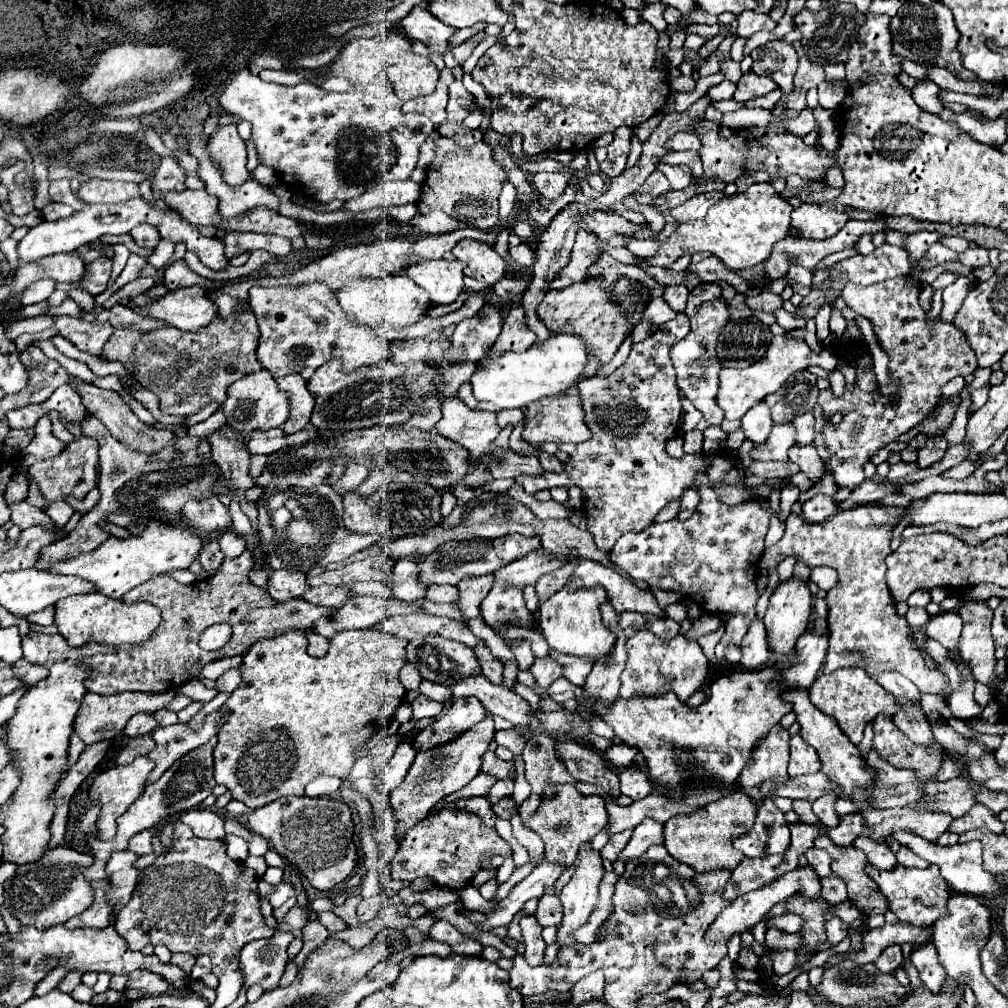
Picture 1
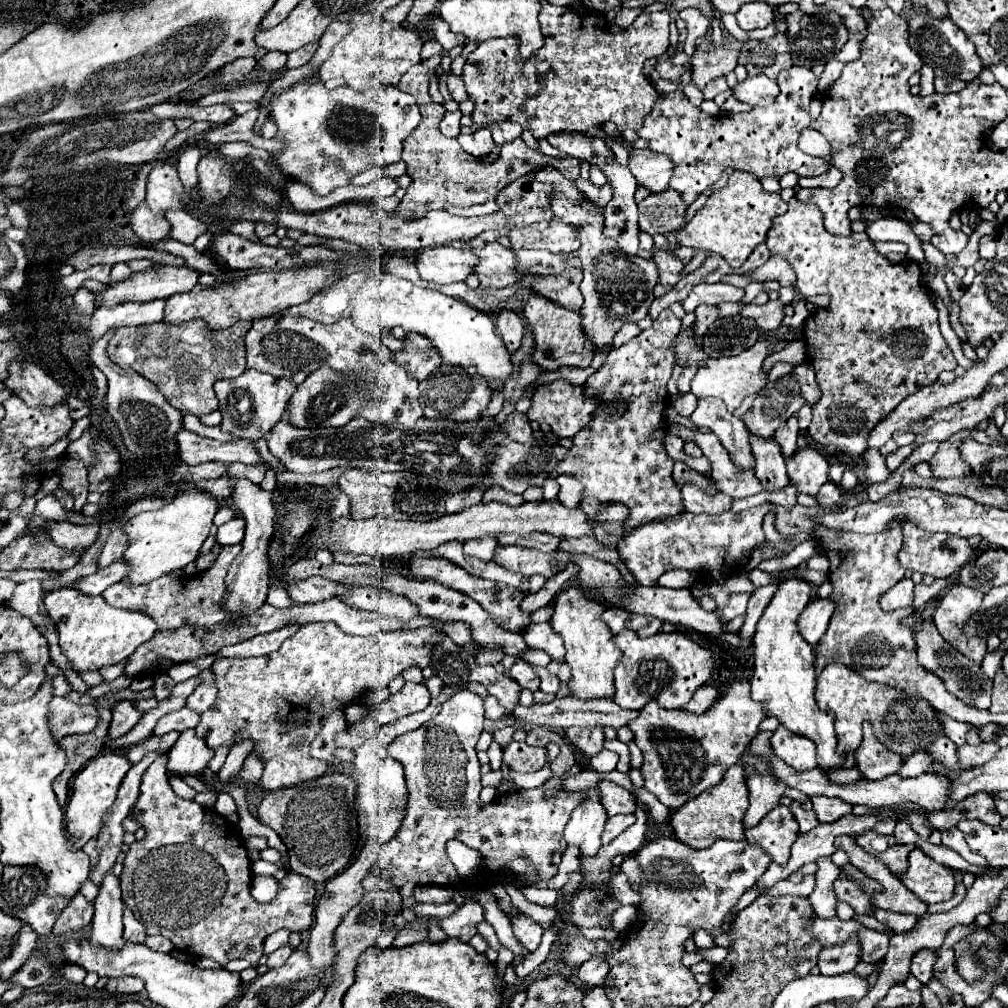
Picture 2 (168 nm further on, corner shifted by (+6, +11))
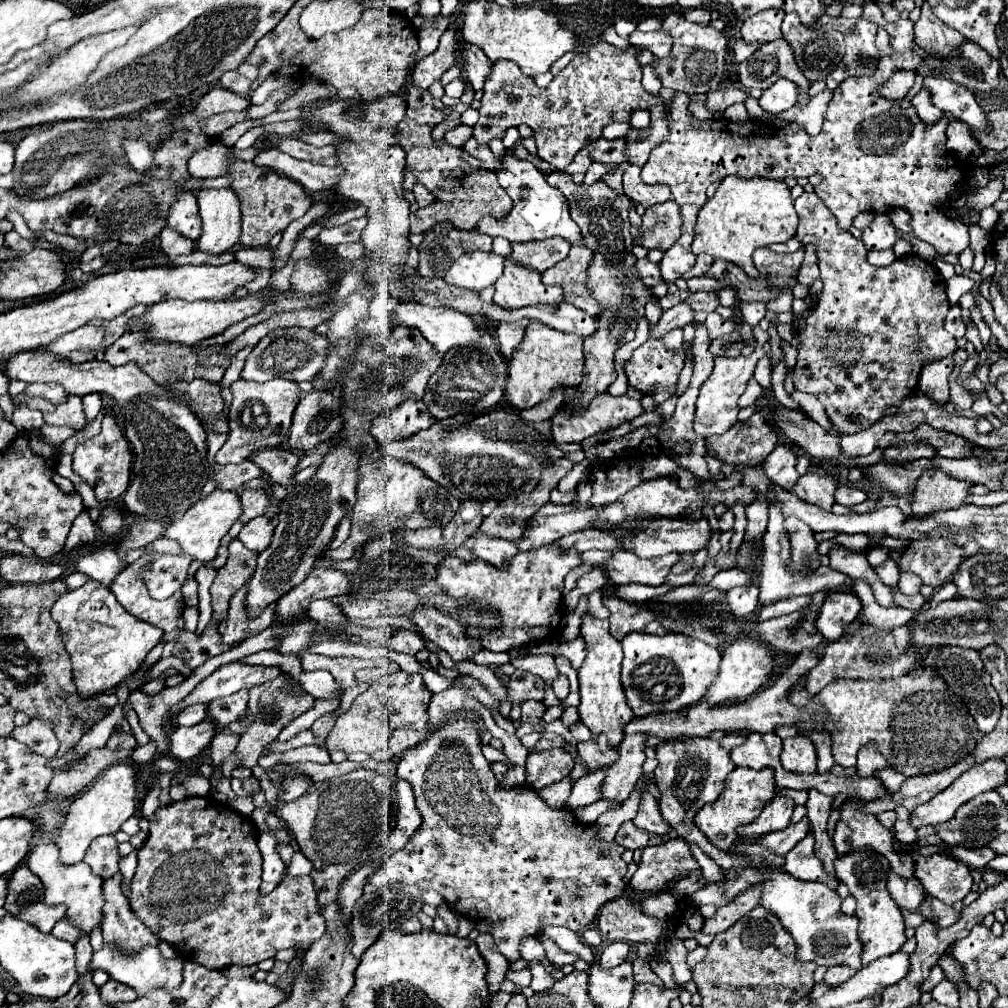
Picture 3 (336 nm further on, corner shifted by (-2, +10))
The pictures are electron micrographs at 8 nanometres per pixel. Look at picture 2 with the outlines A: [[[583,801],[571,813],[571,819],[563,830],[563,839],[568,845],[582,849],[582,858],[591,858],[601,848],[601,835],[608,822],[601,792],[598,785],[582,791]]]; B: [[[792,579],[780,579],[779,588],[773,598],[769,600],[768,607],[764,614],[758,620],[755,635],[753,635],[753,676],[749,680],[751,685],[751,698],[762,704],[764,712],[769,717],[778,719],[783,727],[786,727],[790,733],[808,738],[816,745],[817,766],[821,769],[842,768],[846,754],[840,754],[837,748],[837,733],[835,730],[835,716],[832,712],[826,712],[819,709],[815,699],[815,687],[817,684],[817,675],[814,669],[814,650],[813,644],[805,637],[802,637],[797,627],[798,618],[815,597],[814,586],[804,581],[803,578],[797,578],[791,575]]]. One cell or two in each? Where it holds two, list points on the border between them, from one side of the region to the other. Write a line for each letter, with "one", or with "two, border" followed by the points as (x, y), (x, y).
A: one
B: one

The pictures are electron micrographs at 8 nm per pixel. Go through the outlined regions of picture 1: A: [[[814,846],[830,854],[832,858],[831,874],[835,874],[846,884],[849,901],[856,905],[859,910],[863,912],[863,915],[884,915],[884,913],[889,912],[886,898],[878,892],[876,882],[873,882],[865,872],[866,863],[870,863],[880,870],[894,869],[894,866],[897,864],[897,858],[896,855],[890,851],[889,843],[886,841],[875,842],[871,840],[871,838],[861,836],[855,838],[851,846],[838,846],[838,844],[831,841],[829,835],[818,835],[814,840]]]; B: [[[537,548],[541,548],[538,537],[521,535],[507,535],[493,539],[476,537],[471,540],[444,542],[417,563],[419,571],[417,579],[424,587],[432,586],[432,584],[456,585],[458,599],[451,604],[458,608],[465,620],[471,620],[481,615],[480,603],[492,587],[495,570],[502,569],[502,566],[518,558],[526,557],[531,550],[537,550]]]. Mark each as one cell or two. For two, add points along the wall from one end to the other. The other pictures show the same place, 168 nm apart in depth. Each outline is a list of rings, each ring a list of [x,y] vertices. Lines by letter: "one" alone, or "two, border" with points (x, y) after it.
A: two, border (853, 844), (862, 851), (867, 862)
B: two, border (492, 574), (485, 573), (483, 575), (466, 577), (457, 585)

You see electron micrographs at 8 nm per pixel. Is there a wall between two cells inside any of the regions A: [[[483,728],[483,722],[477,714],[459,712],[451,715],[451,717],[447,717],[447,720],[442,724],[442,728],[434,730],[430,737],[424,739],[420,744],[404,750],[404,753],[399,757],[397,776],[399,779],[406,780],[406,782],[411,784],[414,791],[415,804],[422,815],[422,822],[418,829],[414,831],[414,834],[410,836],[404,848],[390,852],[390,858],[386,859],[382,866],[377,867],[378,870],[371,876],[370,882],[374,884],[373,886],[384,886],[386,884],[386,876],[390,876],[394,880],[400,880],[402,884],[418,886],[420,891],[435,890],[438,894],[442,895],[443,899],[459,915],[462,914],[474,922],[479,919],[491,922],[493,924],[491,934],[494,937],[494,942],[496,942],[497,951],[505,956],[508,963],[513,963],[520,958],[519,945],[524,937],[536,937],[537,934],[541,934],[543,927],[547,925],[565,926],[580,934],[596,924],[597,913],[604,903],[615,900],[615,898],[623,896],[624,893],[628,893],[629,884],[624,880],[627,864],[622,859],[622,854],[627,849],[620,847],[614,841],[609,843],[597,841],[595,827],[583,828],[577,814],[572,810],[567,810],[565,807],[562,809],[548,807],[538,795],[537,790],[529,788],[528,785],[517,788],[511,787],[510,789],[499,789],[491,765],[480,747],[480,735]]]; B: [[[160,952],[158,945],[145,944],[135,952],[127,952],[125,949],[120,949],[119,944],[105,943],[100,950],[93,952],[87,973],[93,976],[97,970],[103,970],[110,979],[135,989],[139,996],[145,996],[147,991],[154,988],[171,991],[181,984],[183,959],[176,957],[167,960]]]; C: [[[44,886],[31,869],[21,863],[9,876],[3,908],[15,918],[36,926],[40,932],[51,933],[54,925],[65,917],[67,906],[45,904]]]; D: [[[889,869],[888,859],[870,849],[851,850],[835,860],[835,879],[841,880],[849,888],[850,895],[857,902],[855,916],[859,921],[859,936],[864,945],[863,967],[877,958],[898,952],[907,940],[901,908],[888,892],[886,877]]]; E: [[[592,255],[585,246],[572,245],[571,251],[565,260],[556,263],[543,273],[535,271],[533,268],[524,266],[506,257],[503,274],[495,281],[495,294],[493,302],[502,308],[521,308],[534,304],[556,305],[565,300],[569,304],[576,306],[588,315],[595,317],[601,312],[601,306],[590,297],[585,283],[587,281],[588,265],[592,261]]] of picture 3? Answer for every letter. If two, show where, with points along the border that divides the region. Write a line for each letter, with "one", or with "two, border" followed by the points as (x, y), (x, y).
A: one
B: one
C: one
D: one
E: two, border (541, 273), (541, 281), (546, 285), (557, 286), (562, 292), (564, 299)

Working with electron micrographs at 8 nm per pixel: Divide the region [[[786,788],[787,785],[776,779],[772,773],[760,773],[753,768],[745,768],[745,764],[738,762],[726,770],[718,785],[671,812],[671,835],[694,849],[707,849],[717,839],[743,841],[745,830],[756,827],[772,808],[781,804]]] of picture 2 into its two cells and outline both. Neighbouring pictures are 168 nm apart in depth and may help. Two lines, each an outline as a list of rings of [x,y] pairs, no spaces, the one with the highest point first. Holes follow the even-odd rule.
[[[738,762],[726,770],[718,785],[707,789],[698,797],[693,797],[677,811],[671,812],[669,826],[672,837],[694,849],[707,849],[717,839],[743,841],[745,827],[742,820],[749,807],[747,778],[753,773],[755,769],[745,768],[745,764]]]
[[[755,773],[748,776],[749,807],[744,814],[742,823],[745,830],[756,827],[772,808],[781,804],[781,797],[787,788],[785,783],[776,779],[772,773]]]

